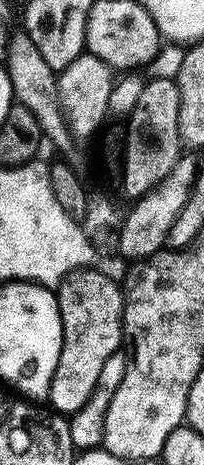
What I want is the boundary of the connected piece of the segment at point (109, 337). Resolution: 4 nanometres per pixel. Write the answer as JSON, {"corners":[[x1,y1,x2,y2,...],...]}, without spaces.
{"corners":[[93,270,72,271,59,284,59,302,64,312,63,342,59,365,55,369,53,387,49,391,47,403,54,412,62,411,62,416,65,417,83,409,87,397,91,397,91,389,95,389,99,381,103,361,107,361,111,353,119,350,119,344,123,339,122,288,117,288,103,272]]}

